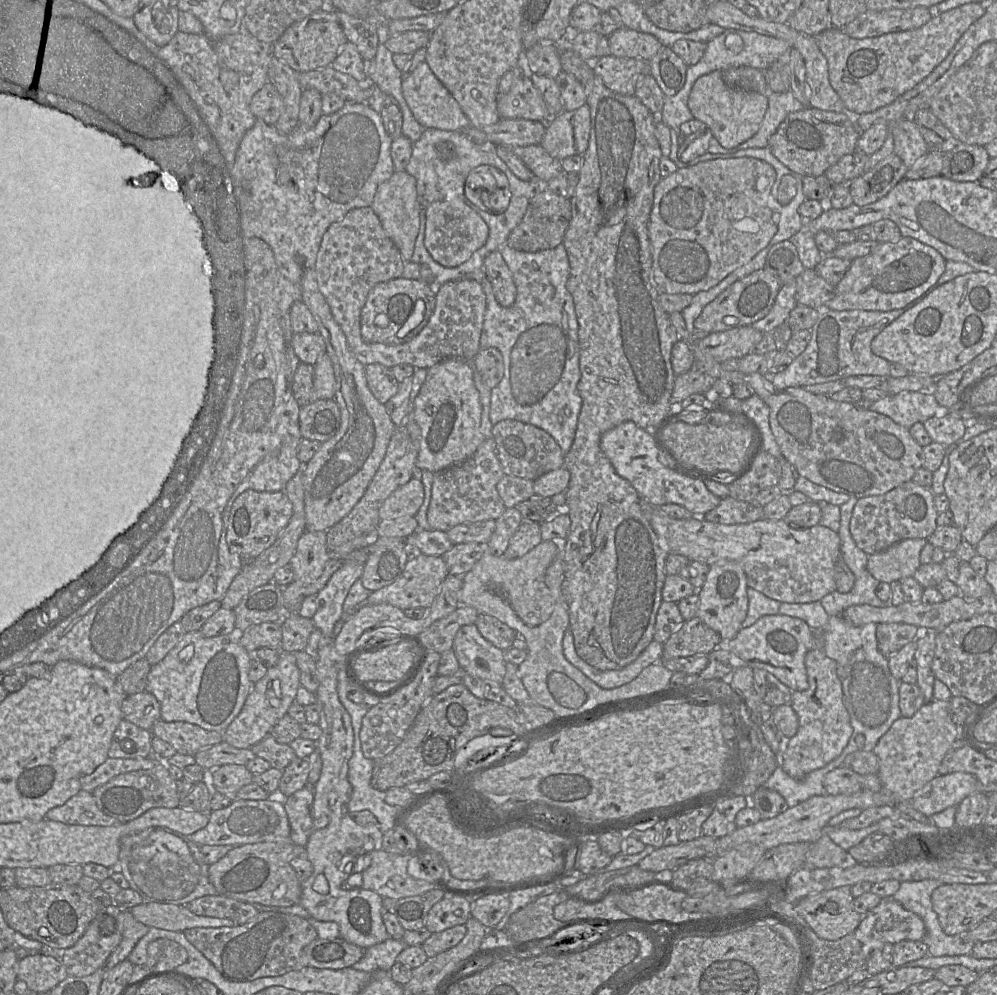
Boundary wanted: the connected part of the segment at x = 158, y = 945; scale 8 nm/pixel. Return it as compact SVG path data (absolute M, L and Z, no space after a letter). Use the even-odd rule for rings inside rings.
M158 939L148 945L146 966L150 973L171 973L187 959L183 946L169 939Z

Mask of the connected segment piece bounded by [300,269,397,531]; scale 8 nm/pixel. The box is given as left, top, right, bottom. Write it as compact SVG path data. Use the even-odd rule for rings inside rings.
M314 269L304 271L301 280L302 302L318 324L337 381L334 399L341 413L338 433L322 443L313 458L303 465L306 531L327 531L347 516L365 494L379 469L396 429L386 406L372 394L363 365L350 351L342 329L320 292Z

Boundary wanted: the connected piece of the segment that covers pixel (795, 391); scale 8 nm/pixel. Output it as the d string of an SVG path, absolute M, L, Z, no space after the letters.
M681 312L669 314L669 319L679 339L685 341L690 347L695 358L696 369L711 380L722 379L730 384L746 383L765 402L770 410L769 423L773 436L783 457L796 468L799 476L832 491L859 499L885 494L904 482L912 480L916 470L923 467L923 447L912 437L909 429L897 424L890 417L870 409L857 409L852 403L838 402L829 396L813 394L802 387L777 389L771 381L759 373L744 374L739 370L726 371L721 363L700 348L701 340L697 340L688 331Z

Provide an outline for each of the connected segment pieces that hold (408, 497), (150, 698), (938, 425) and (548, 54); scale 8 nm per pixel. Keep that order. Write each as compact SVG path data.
M412 478L384 501L379 510L380 520L415 516L423 504L424 496L424 485L421 479Z
M147 691L126 696L121 710L124 720L145 730L151 730L161 719L160 703L152 693Z
M950 412L942 417L933 416L923 424L932 441L945 447L953 447L960 442L967 429L967 422Z
M541 41L523 52L523 58L533 74L556 79L562 71L559 50L550 41Z

